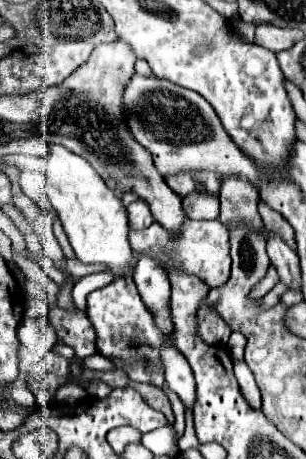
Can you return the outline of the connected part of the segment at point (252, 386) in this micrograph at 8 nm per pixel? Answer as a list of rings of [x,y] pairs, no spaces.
[[[245,361],[235,363],[235,377],[237,377],[239,389],[241,389],[241,395],[245,397],[245,401],[247,401],[253,409],[259,409],[259,407],[261,407],[261,395],[259,395],[257,383],[255,383],[255,379],[253,379],[253,373],[251,373],[249,367],[245,365]]]

